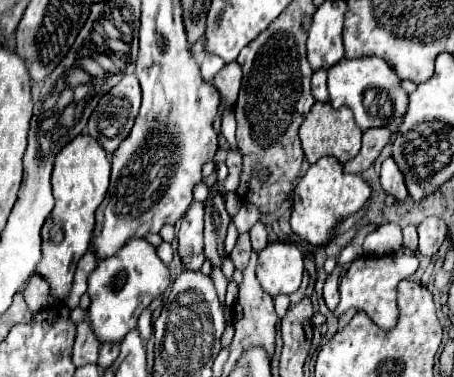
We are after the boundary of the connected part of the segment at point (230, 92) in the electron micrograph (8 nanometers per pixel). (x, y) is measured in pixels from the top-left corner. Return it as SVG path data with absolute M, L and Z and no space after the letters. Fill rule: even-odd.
M237 61L227 63L213 77L213 85L219 91L223 107L231 107L237 101L237 93L239 93L239 85L241 85L241 67L239 67L239 63Z

